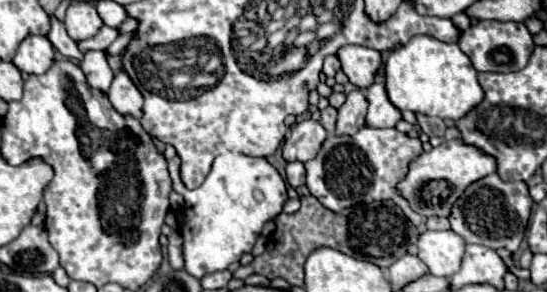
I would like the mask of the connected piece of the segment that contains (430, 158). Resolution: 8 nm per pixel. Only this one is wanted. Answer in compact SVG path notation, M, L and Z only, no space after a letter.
M456 138L442 142L438 148L432 148L430 152L424 152L416 160L412 160L406 176L396 184L396 190L404 200L408 200L410 208L420 216L448 218L452 212L452 204L464 194L464 188L494 172L496 172L496 162L492 156L482 154L478 148L468 146L460 138Z

